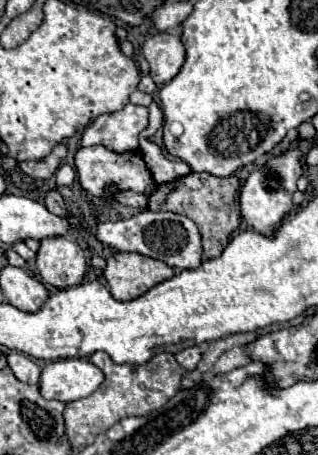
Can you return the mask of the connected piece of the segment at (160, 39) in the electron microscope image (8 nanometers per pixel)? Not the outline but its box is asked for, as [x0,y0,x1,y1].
[141,32,185,86]

